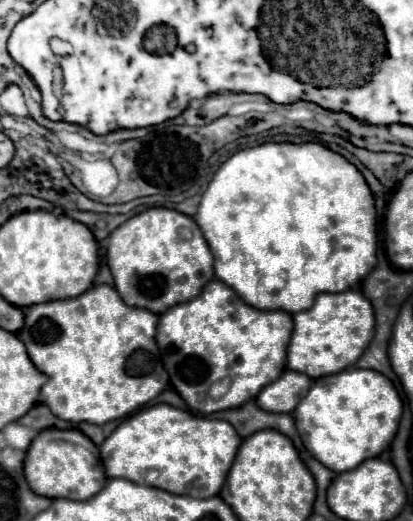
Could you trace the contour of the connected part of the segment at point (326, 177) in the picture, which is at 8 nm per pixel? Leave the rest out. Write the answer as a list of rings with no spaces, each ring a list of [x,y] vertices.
[[[261,144],[255,148],[247,148],[247,150],[239,150],[237,154],[233,154],[213,176],[213,180],[209,182],[201,204],[197,208],[197,214],[193,216],[197,226],[201,228],[211,254],[215,258],[215,276],[229,284],[249,306],[259,308],[259,310],[285,310],[289,314],[295,312],[303,312],[313,304],[313,298],[321,292],[343,292],[353,288],[355,284],[359,284],[377,264],[375,258],[375,248],[377,248],[377,236],[375,236],[375,206],[373,206],[373,196],[369,186],[365,184],[365,178],[361,176],[361,172],[349,164],[347,160],[343,160],[339,154],[331,152],[329,148],[321,146],[321,144]]]

